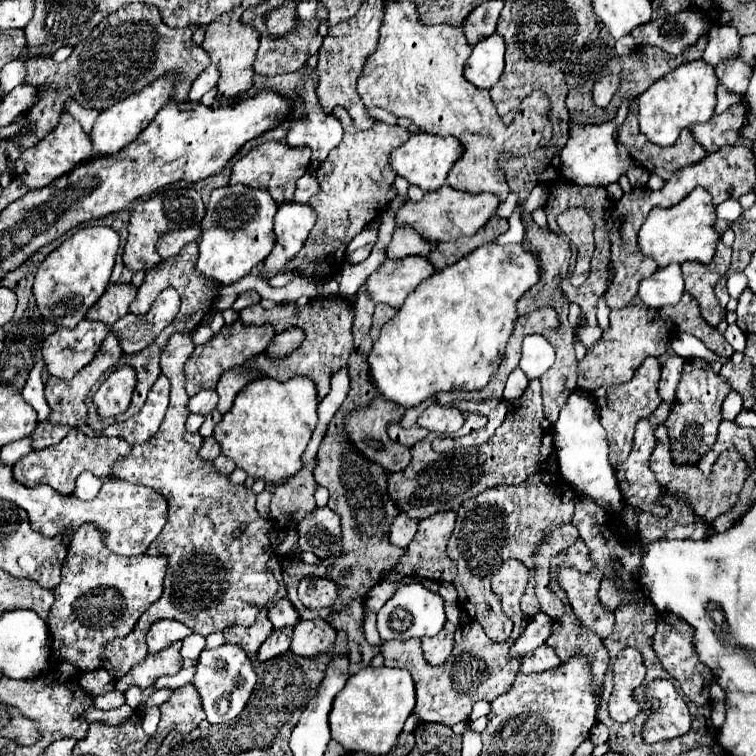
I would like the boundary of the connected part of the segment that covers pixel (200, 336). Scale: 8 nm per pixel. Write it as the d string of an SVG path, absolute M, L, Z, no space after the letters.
M198 325L192 333L192 339L196 345L200 345L200 343L206 343L212 335L214 335L214 331L210 329L210 325Z

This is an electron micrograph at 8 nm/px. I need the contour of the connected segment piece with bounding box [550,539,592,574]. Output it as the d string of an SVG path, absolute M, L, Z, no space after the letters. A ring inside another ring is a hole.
M578 539L572 547L564 549L558 556L551 561L550 568L552 574L555 574L555 567L561 563L567 562L582 571L590 571L592 569L592 561L590 561L590 551L586 547L586 543L582 539Z

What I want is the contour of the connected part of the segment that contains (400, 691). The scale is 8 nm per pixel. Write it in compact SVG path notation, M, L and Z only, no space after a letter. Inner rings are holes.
M366 667L352 675L346 687L336 695L330 711L332 739L346 751L364 751L370 755L386 755L402 733L404 721L414 709L414 681L406 669Z

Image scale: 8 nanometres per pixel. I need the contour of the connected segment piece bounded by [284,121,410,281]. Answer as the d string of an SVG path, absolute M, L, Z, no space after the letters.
M382 121L374 123L368 131L346 129L342 143L328 155L328 159L318 169L320 193L310 199L310 205L318 213L318 221L310 231L302 251L288 263L284 273L300 273L310 279L328 281L342 271L346 261L346 245L392 201L396 195L394 177L390 167L390 153L404 145L410 137L408 129L400 125L386 125Z

